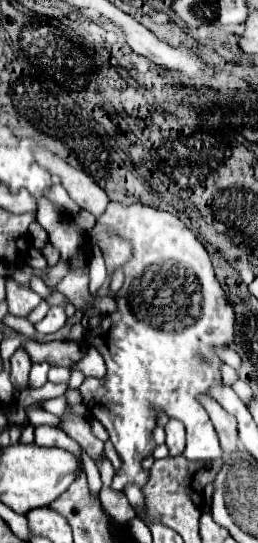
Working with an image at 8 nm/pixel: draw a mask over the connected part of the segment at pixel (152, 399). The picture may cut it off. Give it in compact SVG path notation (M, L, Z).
M110 201L106 211L98 217L100 225L106 225L112 233L126 239L132 245L132 257L122 267L124 285L116 293L114 301L118 305L116 313L102 315L98 327L88 329L84 335L84 345L96 349L108 367L106 383L82 383L80 395L82 403L90 409L90 415L98 419L110 433L118 455L124 461L122 471L116 473L112 487L122 491L126 483L136 483L142 487L148 479L148 471L142 471L140 461L152 455L156 443L152 431L156 419L164 413L168 419L178 419L186 427L186 459L216 459L222 457L220 441L216 429L198 401L200 395L208 395L212 387L222 385L220 367L222 359L214 353L216 347L230 347L236 343L236 313L234 305L228 301L224 289L214 277L214 269L208 251L196 239L196 235L182 225L182 221L166 211L146 207L142 203L122 205Z

